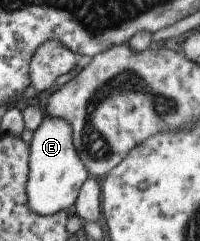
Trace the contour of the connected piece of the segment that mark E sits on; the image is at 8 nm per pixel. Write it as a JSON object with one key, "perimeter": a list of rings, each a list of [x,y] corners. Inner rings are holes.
{"perimeter":[[[43,117],[30,142],[30,180],[28,199],[32,211],[41,216],[69,208],[75,202],[79,187],[89,176],[72,143],[72,126],[63,117]]]}

